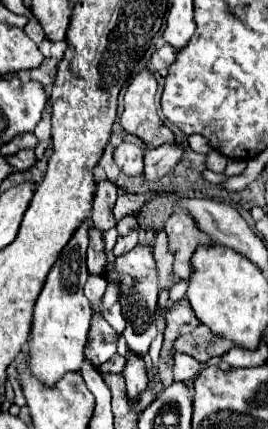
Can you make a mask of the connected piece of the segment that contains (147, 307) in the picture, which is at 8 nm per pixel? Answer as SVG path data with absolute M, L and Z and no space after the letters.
M136 245L132 251L128 251L126 255L120 255L120 257L114 257L114 269L110 269L108 267L108 263L106 263L106 267L104 267L104 277L106 277L106 281L110 281L110 283L120 283L120 303L122 303L122 309L124 309L124 319L126 319L126 329L124 329L124 339L126 339L126 343L128 343L128 347L130 347L130 351L134 351L134 353L138 353L138 355L144 355L144 353L148 353L148 349L150 349L150 343L154 341L154 337L156 337L156 303L158 303L158 269L156 269L156 261L154 261L154 255L152 255L152 247L150 245Z

